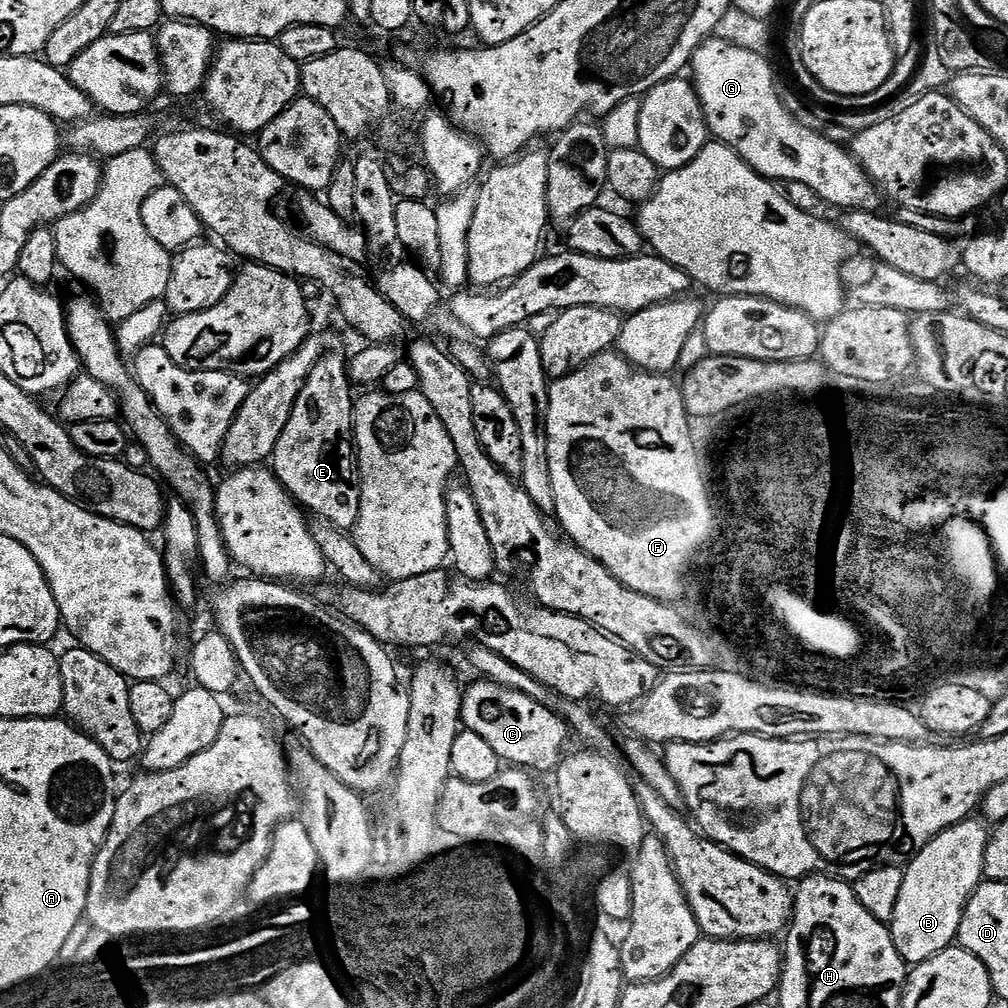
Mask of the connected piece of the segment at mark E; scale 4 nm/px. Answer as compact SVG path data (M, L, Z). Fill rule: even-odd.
M325 351L320 361L310 370L302 390L298 394L298 402L294 402L294 410L290 414L290 422L286 422L286 430L282 430L282 438L278 438L278 446L274 446L270 467L280 479L280 485L287 490L289 496L301 509L313 512L323 523L341 530L355 529L360 517L360 465L354 443L354 385L348 378L349 361L344 360L340 352Z

